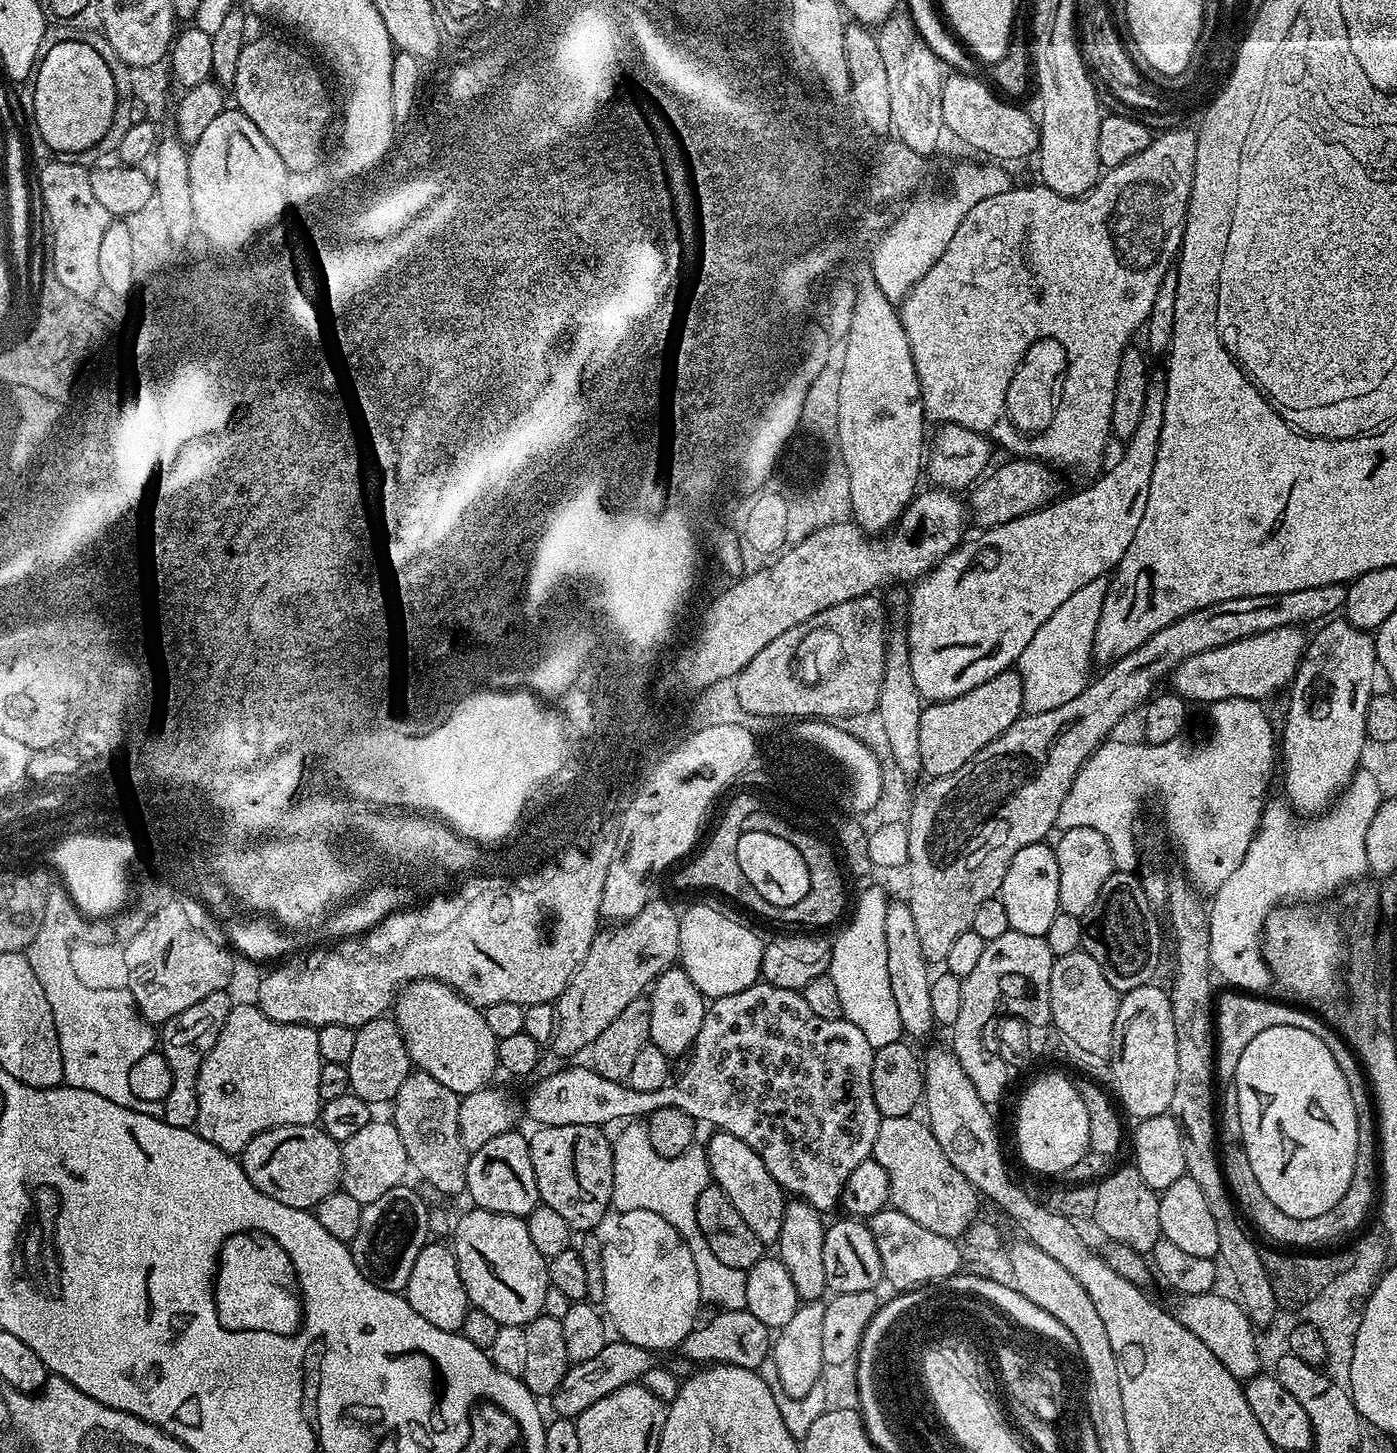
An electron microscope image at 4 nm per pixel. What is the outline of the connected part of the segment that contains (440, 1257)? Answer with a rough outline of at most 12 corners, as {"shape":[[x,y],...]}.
{"shape":[[424,1245],[403,1295],[438,1326],[460,1332],[470,1307],[455,1251]]}

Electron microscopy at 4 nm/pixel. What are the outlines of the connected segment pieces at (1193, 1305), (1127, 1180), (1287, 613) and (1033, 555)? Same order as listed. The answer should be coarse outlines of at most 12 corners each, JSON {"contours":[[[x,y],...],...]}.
{"contours":[[[1185,1296],[1177,1320],[1243,1382],[1261,1371],[1239,1299]],[[1134,1166],[1096,1184],[1092,1220],[1143,1254],[1161,1240],[1156,1191]],[[1342,584],[1230,598],[915,793],[906,903],[947,961],[1086,751],[1186,658],[1315,625]],[[1165,381],[1089,488],[981,531],[911,585],[925,701],[1009,671],[1130,550]]]}

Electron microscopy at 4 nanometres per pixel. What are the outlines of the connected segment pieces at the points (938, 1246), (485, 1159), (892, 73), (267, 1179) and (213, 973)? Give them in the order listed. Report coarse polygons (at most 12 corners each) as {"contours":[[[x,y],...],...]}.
{"contours":[[[897,1208],[866,1223],[884,1280],[913,1290],[961,1271],[961,1245]],[[513,1130],[471,1153],[477,1209],[527,1218],[540,1203],[528,1136]],[[907,11],[878,25],[890,128],[940,144],[942,63]],[[316,1124],[250,1138],[246,1178],[315,1210],[341,1187],[341,1141]],[[165,908],[128,950],[152,1020],[225,991],[234,956]]]}

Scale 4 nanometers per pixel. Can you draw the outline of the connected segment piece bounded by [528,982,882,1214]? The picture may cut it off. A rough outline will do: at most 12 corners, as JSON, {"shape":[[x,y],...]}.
{"shape":[[797,989],[705,1007],[700,1056],[639,1092],[591,1066],[540,1126],[674,1106],[822,1214],[871,1157],[874,1049]]}

